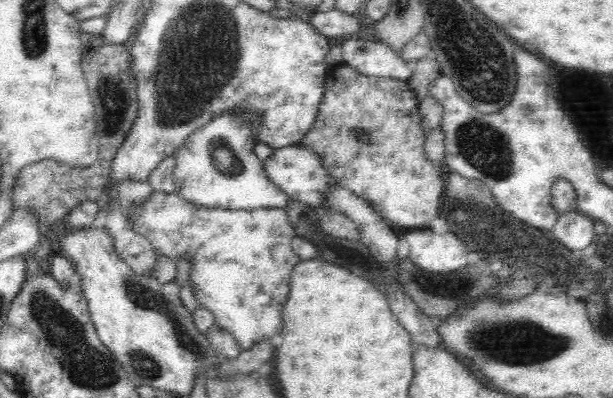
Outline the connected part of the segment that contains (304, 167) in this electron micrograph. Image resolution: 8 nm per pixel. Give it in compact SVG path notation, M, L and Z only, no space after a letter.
M289 145L273 151L264 161L265 173L285 192L289 200L303 203L305 206L320 211L327 202L329 190L338 186L337 177L329 173L321 153L312 147Z

